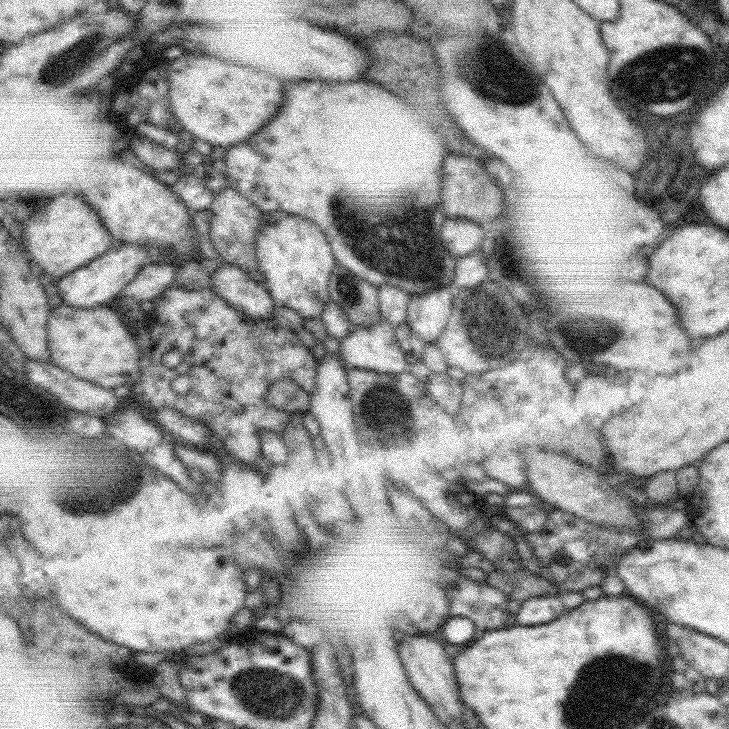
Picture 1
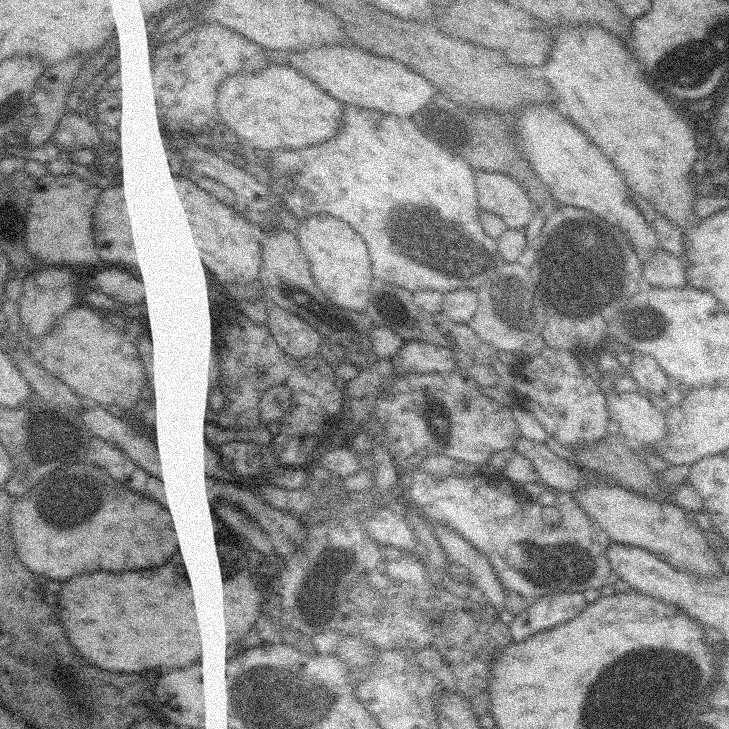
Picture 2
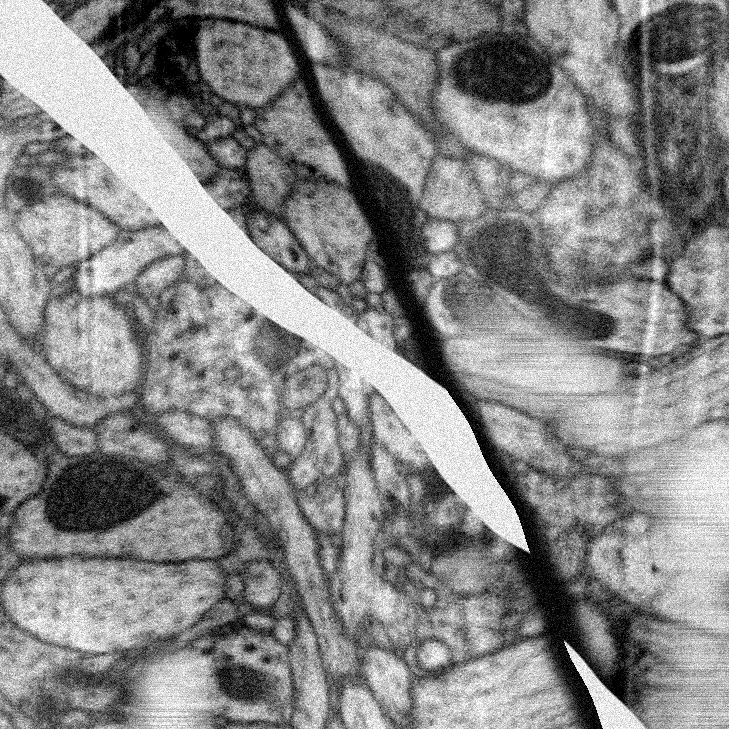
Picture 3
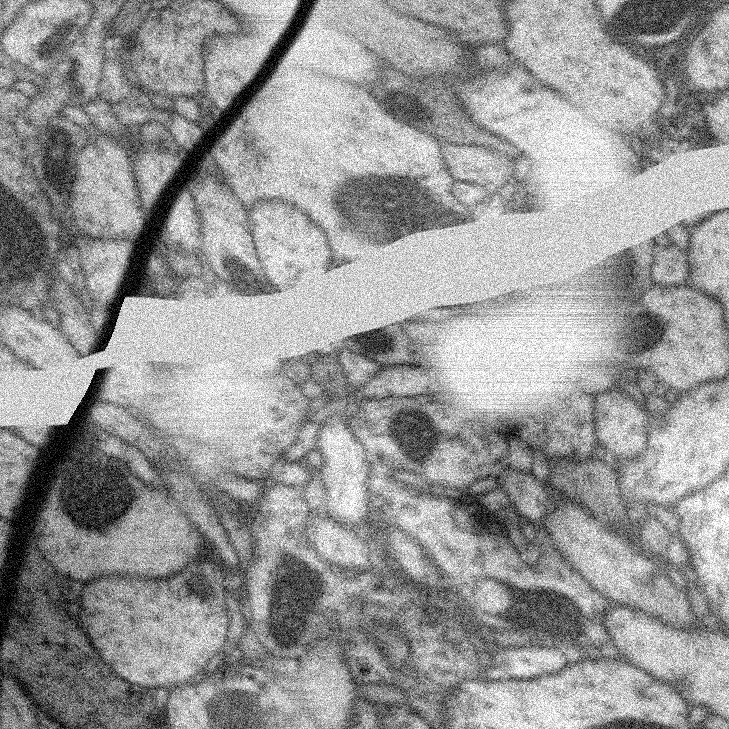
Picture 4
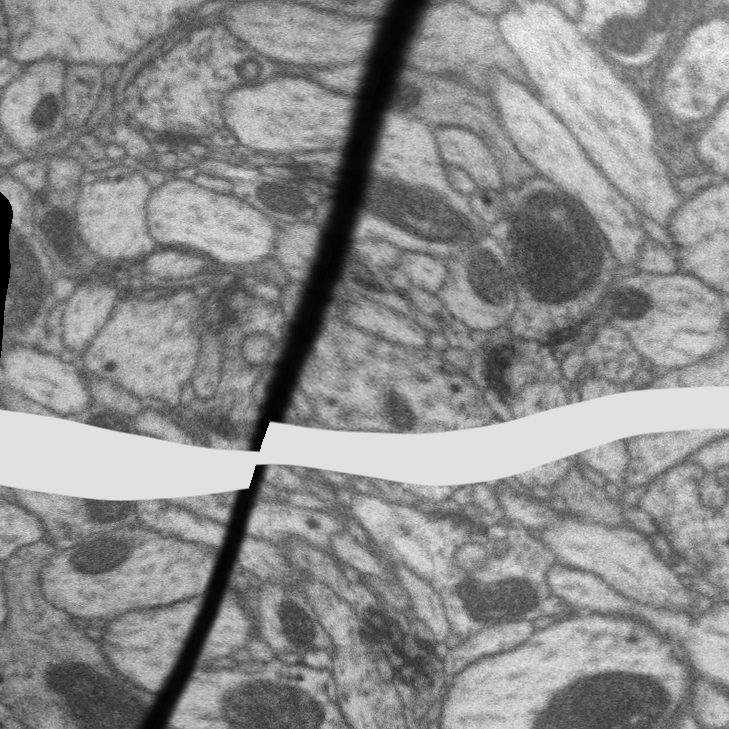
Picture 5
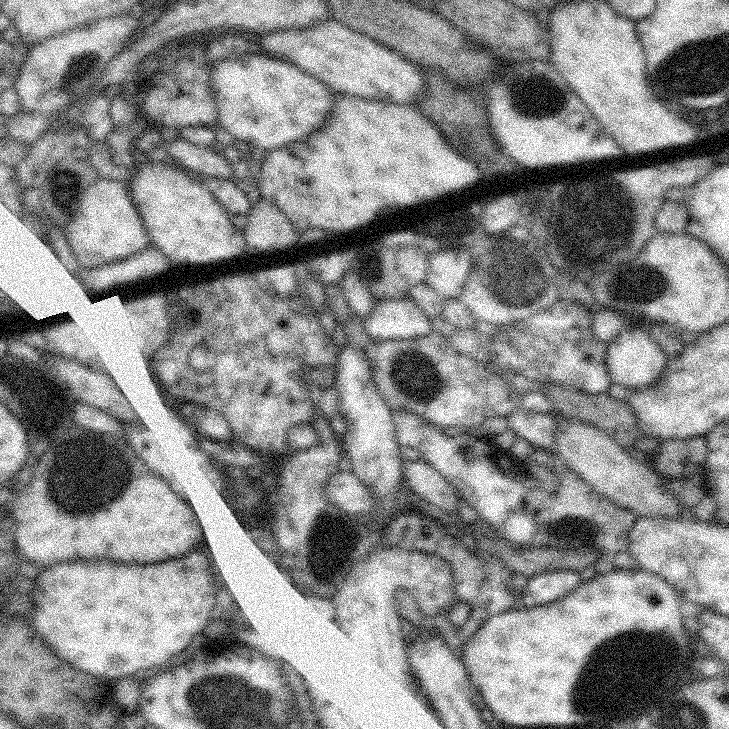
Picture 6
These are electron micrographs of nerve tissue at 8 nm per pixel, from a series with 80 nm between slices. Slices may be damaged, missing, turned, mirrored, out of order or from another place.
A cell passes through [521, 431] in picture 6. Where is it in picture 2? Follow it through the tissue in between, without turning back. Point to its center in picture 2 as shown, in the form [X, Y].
[560, 476]

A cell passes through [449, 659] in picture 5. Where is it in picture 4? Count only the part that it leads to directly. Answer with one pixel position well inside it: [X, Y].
[520, 664]

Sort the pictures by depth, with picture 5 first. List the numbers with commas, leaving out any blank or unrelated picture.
5, 2, 4, 6, 1, 3

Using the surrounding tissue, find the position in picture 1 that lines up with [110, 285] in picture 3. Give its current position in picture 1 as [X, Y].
[103, 292]

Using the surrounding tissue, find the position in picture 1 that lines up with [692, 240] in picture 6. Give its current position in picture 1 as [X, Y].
[659, 294]

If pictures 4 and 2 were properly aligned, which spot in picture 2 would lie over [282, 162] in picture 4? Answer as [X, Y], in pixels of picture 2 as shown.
[328, 183]

